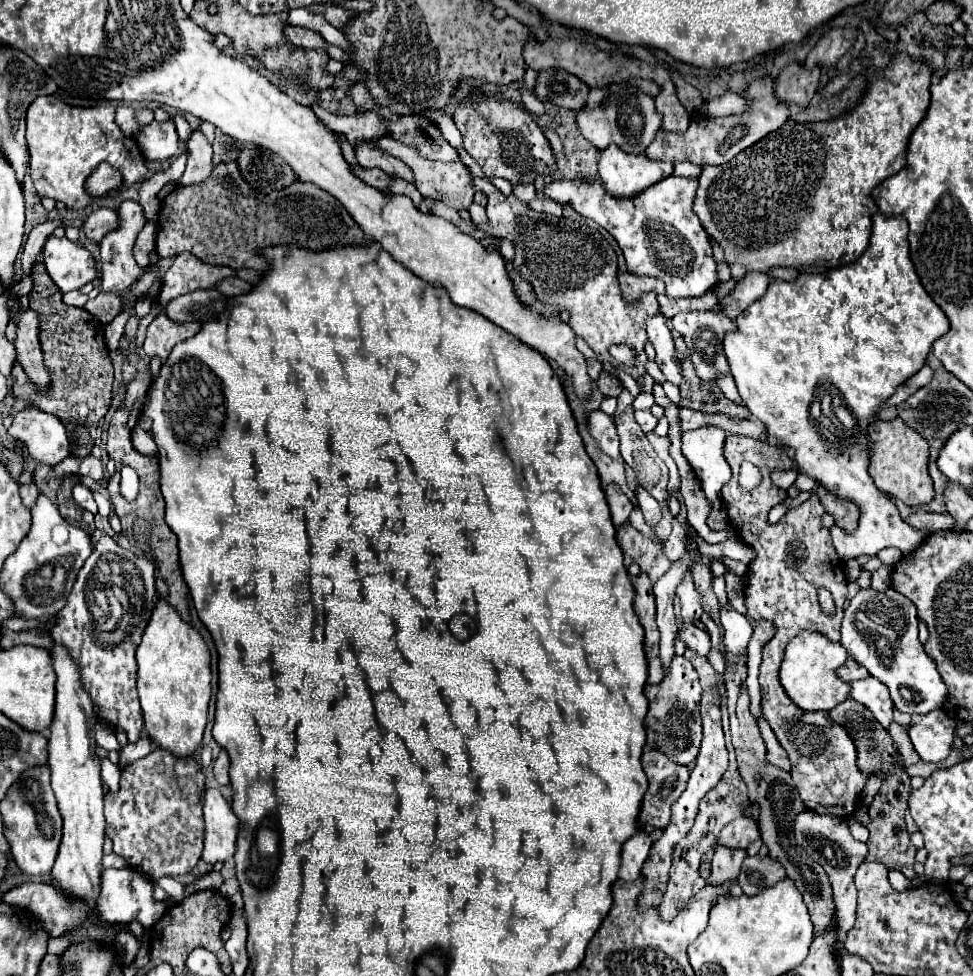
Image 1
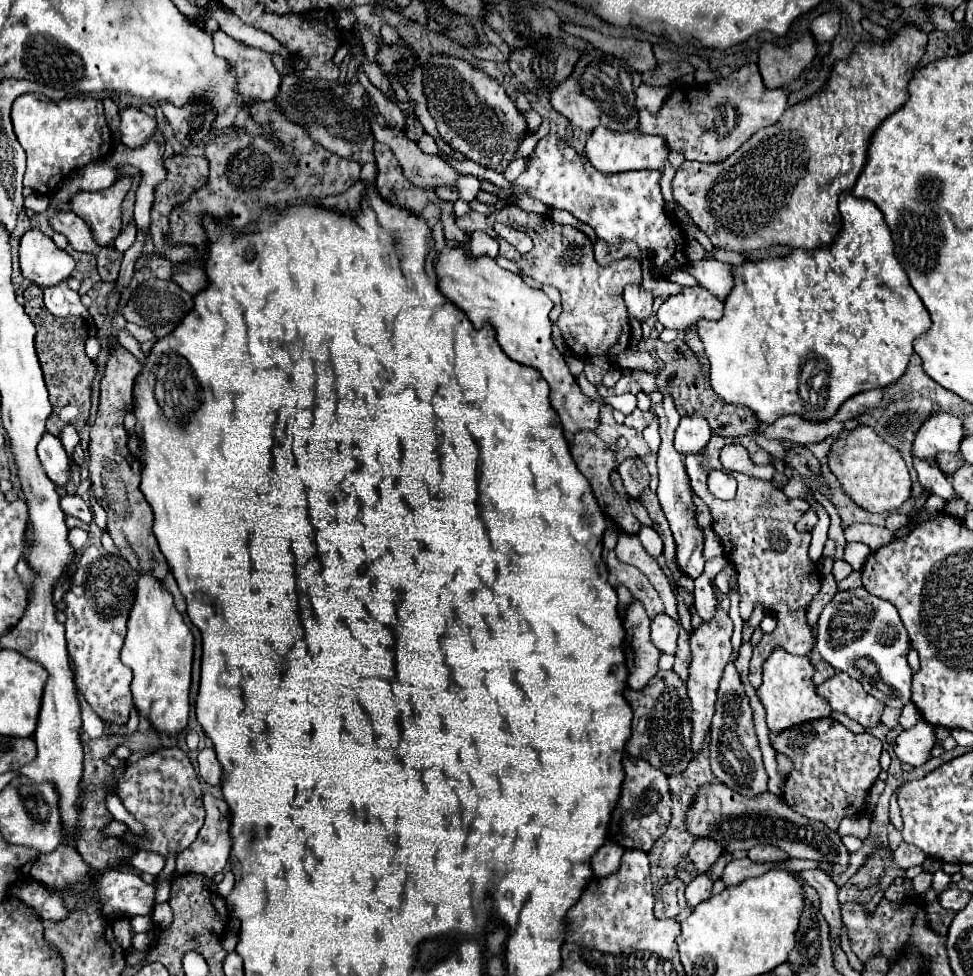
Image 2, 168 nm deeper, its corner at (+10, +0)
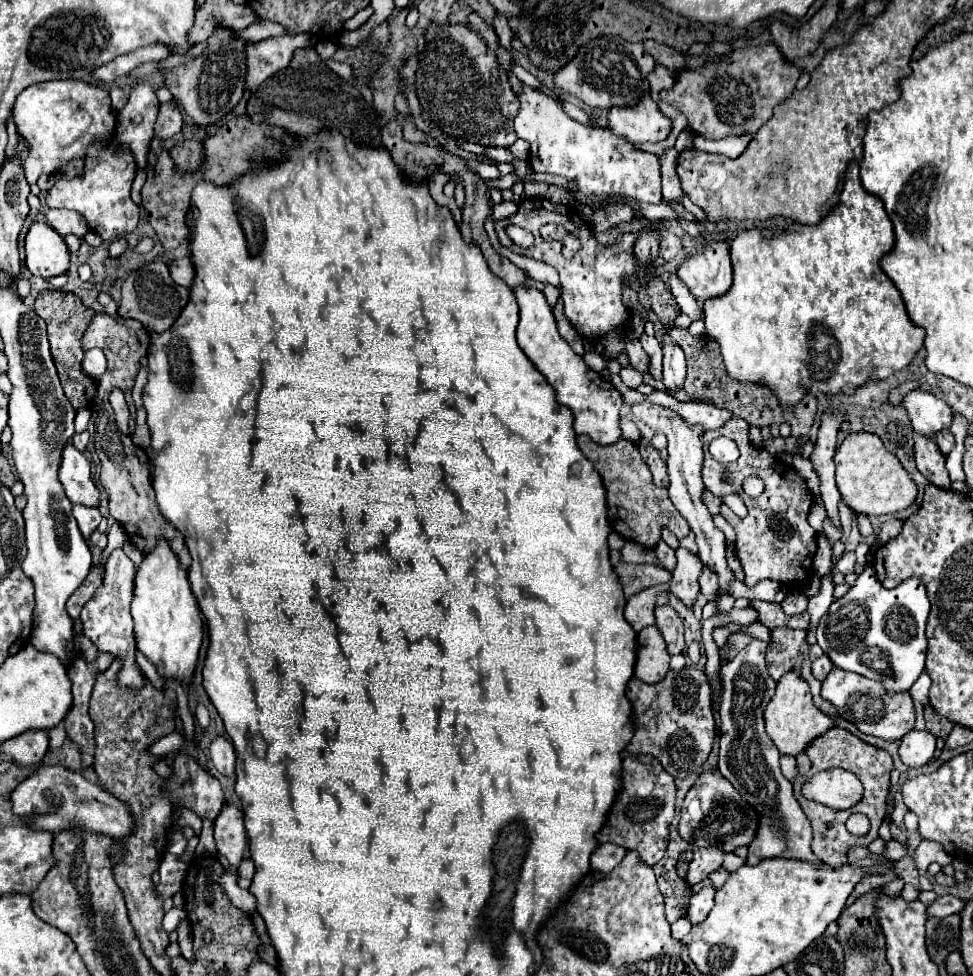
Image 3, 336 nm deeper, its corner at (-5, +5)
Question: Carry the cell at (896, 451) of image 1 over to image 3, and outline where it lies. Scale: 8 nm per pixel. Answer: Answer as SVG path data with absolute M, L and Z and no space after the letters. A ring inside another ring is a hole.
M853 432L835 452L835 482L841 494L843 504L855 512L865 516L881 516L895 514L913 504L917 496L917 488L913 480L907 476L901 462L885 450L879 436L869 432Z

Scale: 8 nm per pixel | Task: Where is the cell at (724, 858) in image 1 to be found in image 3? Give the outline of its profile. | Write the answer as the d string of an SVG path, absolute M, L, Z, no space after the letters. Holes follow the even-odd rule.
M707 886L707 888L701 888L699 892L695 892L691 896L691 904L689 904L689 910L687 910L687 916L691 920L691 924L699 924L707 918L709 910L713 908L713 896L715 896L715 888L713 886Z

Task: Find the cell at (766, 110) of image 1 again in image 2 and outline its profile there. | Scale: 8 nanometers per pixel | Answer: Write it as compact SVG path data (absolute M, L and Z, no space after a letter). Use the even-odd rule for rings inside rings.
M750 63L750 65L744 65L742 69L738 69L736 73L732 73L730 77L722 79L720 83L708 83L704 87L678 87L678 89L674 89L674 93L668 97L668 101L658 111L656 119L648 111L640 111L640 127L638 129L644 135L664 137L668 149L682 153L688 161L714 163L714 161L722 161L728 155L732 155L758 129L776 123L788 107L788 105L784 105L784 101L786 101L786 91L784 89L766 89L762 83L758 65Z

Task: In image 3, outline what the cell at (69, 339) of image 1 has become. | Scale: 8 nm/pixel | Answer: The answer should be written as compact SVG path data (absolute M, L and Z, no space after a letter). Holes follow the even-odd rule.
M41 290L37 300L35 300L35 312L37 316L41 316L47 324L47 336L49 336L49 344L51 344L51 354L53 354L53 362L57 366L57 374L61 378L65 396L69 398L69 402L73 404L73 408L83 408L83 406L91 406L93 396L95 396L95 380L85 376L81 370L81 360L83 360L83 348L81 348L81 336L85 334L91 318L95 316L95 312L87 306L83 306L83 302L75 296L75 294L67 294L61 290Z

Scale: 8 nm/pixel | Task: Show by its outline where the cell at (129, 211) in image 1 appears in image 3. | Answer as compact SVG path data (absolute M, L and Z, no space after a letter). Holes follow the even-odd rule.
M115 138L111 140L95 140L95 144L87 146L87 154L83 158L83 174L73 180L57 180L53 188L47 192L49 208L67 208L79 212L91 232L99 234L103 240L111 240L133 232L139 220L139 206L129 198L131 184L135 178L135 160L129 148L121 146Z

